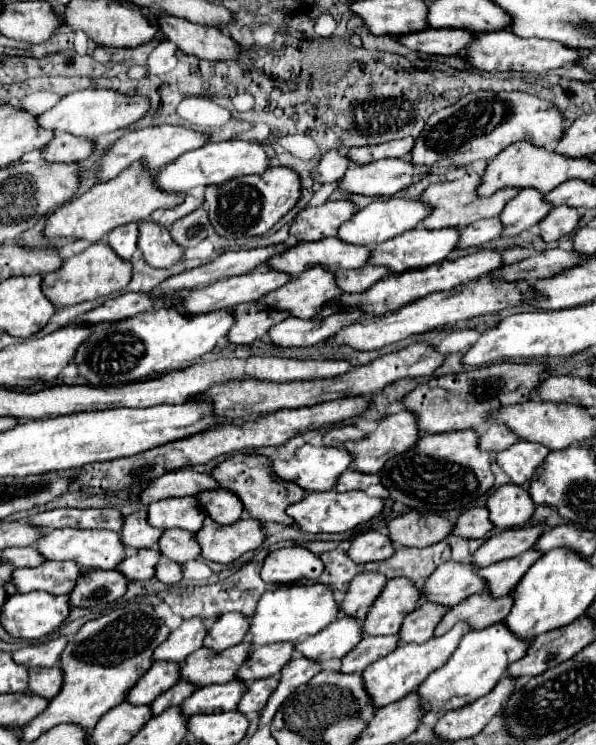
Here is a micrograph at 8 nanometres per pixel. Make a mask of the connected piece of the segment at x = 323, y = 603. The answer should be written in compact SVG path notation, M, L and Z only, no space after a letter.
M324 583L282 585L274 593L266 591L266 595L262 595L262 601L258 601L256 613L250 621L252 643L254 647L268 645L268 643L282 643L282 641L298 643L328 627L332 621L336 621L338 613L340 607L338 601L334 599L334 589L330 585Z

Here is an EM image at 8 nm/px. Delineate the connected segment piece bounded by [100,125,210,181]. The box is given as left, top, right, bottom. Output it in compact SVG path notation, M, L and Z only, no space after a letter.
M154 125L154 127L144 127L138 131L128 131L124 137L120 137L114 143L114 147L110 147L104 153L104 157L100 161L100 181L114 179L126 167L130 167L134 161L140 161L140 159L144 159L146 167L150 167L150 171L154 171L158 167L164 167L164 165L176 161L186 151L192 151L192 149L206 145L208 141L210 141L210 137L206 133L194 131L194 129L182 127L182 125Z

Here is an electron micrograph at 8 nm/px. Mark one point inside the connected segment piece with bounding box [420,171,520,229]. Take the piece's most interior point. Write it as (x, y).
(456, 203)

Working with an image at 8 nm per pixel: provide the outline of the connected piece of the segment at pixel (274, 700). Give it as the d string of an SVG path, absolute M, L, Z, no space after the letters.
M302 655L294 657L280 673L280 685L278 689L274 691L274 695L270 695L270 703L266 703L266 707L262 709L262 715L260 715L260 725L268 723L274 713L278 711L278 707L282 705L282 701L294 693L300 685L306 685L316 673L322 671L322 665L314 659L306 659Z

